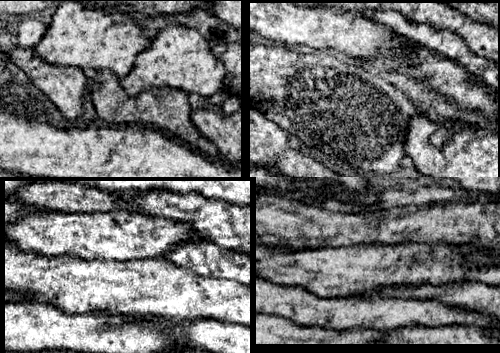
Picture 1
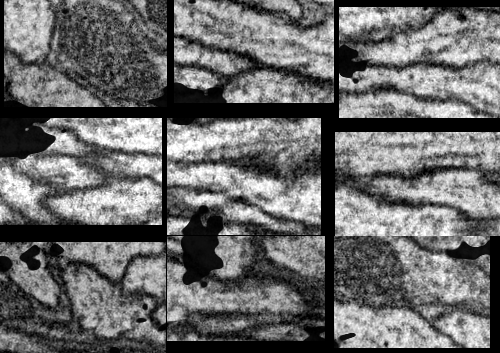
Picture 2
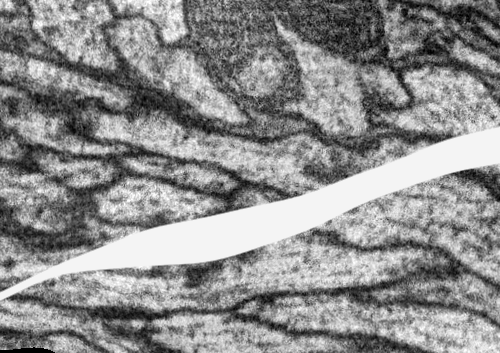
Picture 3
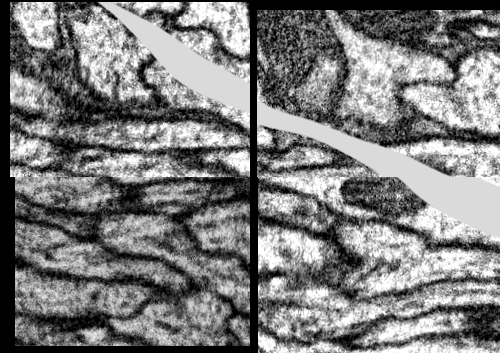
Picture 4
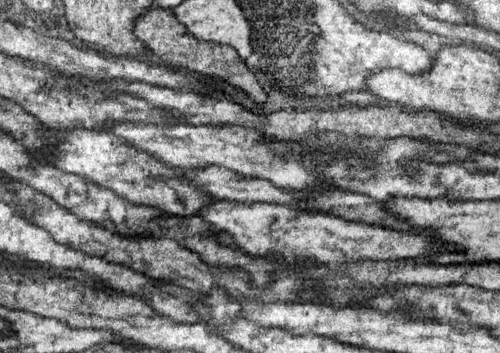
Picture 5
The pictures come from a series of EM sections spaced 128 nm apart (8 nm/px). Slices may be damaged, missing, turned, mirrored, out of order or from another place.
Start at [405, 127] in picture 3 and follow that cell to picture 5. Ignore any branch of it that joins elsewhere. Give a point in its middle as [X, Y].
[466, 83]

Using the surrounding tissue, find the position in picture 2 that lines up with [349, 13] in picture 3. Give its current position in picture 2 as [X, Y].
[366, 255]

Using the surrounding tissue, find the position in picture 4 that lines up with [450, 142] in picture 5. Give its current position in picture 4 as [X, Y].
[463, 141]

